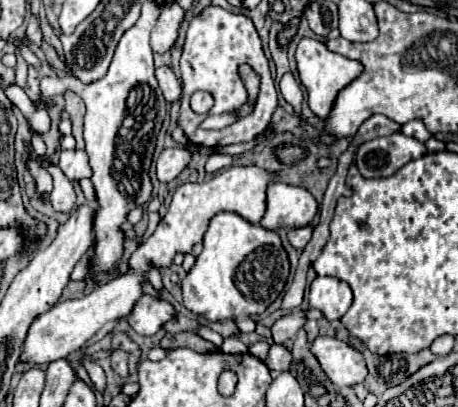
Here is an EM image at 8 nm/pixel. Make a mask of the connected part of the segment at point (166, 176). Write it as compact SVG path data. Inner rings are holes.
M187 143L185 149L177 149L177 147L175 149L163 149L163 153L157 159L157 167L155 167L157 179L165 181L165 183L173 181L187 167L187 163L191 159L191 147L193 145Z

